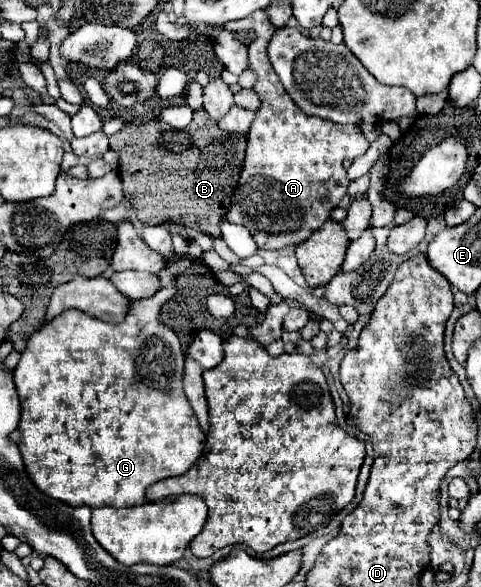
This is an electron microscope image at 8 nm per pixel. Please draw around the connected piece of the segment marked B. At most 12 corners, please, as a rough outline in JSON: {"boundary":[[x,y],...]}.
{"boundary":[[200,108],[110,136],[144,226],[220,238],[244,136]]}

